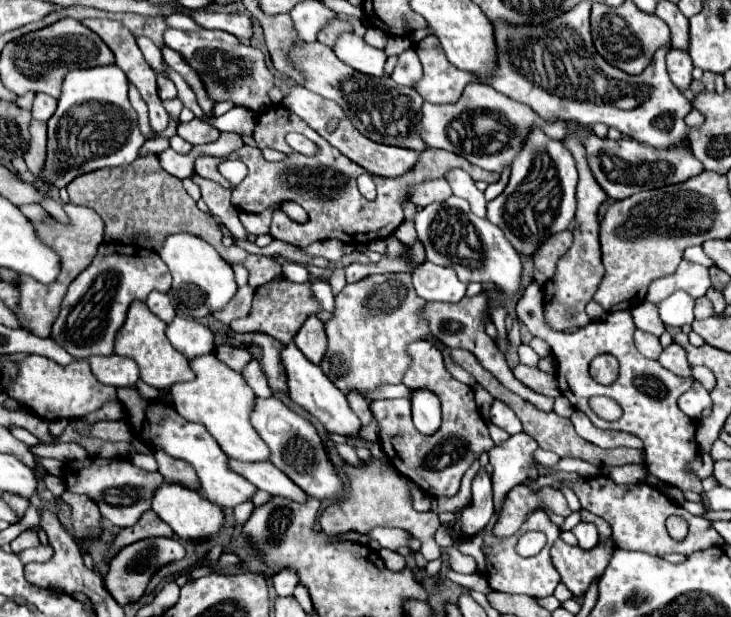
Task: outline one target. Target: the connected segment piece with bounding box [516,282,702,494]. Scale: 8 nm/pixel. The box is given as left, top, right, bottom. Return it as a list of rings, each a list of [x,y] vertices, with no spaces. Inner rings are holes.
[[[532,282],[522,292],[516,312],[518,312],[518,320],[530,330],[530,334],[536,338],[542,338],[550,346],[550,350],[558,362],[556,374],[558,374],[560,392],[572,402],[572,406],[576,410],[582,410],[602,430],[622,430],[622,432],[636,434],[644,442],[648,472],[658,476],[664,484],[702,494],[700,478],[694,472],[690,472],[690,464],[698,456],[696,422],[678,408],[678,398],[694,386],[694,378],[676,376],[674,372],[666,370],[660,362],[648,360],[636,350],[634,340],[632,340],[636,326],[634,326],[630,310],[606,314],[606,318],[602,322],[590,322],[588,326],[578,328],[576,332],[556,332],[544,324],[542,284]],[[598,354],[612,354],[620,362],[618,380],[608,386],[594,382],[588,374],[590,356],[598,356]],[[564,380],[568,386],[566,390],[564,390]],[[592,396],[608,396],[608,398],[616,400],[622,408],[622,416],[614,422],[602,420],[600,416],[596,416],[592,412],[592,408],[588,404],[588,400]]]

